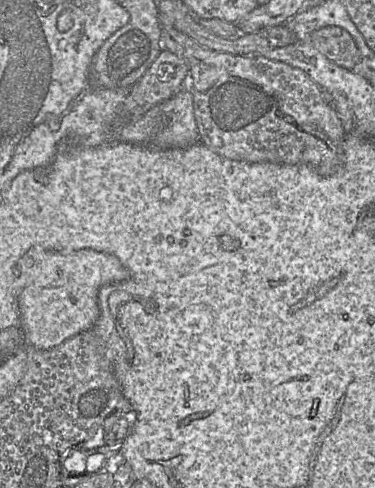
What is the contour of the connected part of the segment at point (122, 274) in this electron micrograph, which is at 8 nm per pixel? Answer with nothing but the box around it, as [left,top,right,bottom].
[14,248,129,350]

